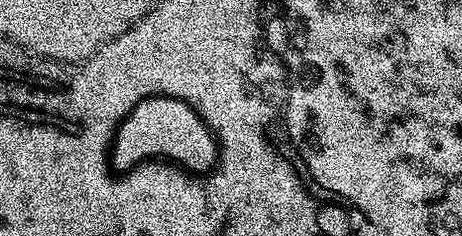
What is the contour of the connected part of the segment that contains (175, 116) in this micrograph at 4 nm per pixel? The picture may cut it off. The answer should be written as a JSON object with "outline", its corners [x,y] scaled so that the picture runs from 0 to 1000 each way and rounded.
{"outline":[[[355,403],[312,419],[260,521],[238,644],[240,703],[253,729],[266,733],[297,691],[340,665],[355,682],[394,682],[396,703],[418,733],[450,733],[465,712],[472,610],[409,436],[396,436],[392,419],[364,419]]]}

